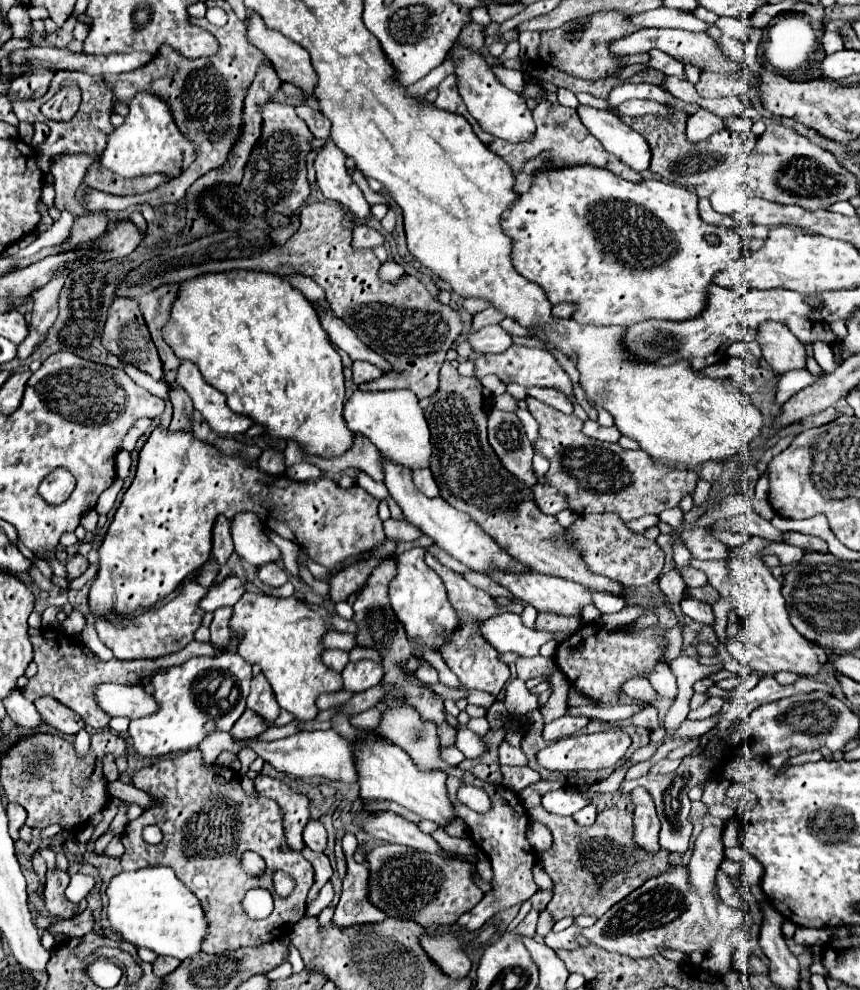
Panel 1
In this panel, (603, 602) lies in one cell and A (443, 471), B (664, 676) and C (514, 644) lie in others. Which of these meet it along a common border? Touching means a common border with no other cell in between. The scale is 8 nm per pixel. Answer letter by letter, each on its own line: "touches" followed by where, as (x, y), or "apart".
A: touches (606, 591)
B: apart
C: apart

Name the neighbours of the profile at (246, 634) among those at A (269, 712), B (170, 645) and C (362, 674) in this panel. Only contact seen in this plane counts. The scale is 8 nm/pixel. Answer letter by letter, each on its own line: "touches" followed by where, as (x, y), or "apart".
A: touches (271, 689)
B: apart
C: touches (341, 680)

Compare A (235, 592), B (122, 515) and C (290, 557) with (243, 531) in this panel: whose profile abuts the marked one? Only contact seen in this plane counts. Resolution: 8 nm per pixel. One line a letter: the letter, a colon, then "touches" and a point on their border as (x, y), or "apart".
A: apart
B: touches (251, 512)
C: touches (273, 543)

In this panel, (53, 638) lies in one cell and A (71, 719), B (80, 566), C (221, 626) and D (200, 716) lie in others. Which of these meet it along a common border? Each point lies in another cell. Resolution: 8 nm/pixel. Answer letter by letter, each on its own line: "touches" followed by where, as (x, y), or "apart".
A: touches (63, 705)
B: apart
C: touches (214, 645)
D: touches (187, 659)

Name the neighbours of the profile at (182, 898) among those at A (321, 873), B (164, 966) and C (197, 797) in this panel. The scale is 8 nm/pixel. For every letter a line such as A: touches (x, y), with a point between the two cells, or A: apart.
A: apart
B: touches (170, 956)
C: touches (185, 887)

